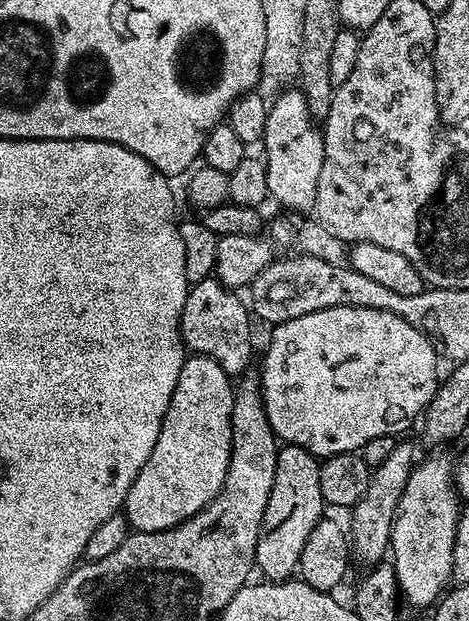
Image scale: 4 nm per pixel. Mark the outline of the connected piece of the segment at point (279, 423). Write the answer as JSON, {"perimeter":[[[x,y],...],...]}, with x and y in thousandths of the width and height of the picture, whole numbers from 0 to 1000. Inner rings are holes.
{"perimeter":[[[706,494],[687,498],[678,504],[652,504],[652,510],[627,510],[608,520],[591,520],[578,528],[578,533],[580,541],[571,546],[571,560],[563,565],[563,599],[552,599],[550,604],[567,671],[576,678],[580,696],[599,715],[652,723],[684,741],[701,739],[706,733],[727,733],[740,726],[765,728],[768,721],[780,717],[780,710],[797,710],[797,704],[859,702],[859,694],[885,675],[889,680],[913,660],[917,646],[930,631],[934,622],[934,604],[930,610],[932,560],[925,557],[923,548],[904,535],[883,530],[883,523],[874,523],[874,517],[829,501],[763,498],[761,494]]]}

